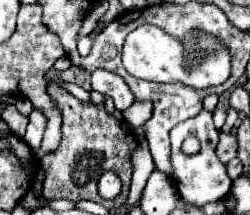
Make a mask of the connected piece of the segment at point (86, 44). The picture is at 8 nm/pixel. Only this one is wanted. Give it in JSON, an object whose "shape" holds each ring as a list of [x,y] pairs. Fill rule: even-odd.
{"shape":[[[97,23],[97,27],[95,27],[93,33],[89,33],[89,35],[85,35],[85,37],[79,39],[79,45],[77,45],[77,47],[79,47],[79,55],[81,55],[81,57],[85,57],[85,55],[91,51],[97,35],[99,35],[103,29],[105,29],[105,27],[101,27],[101,23]]]}

